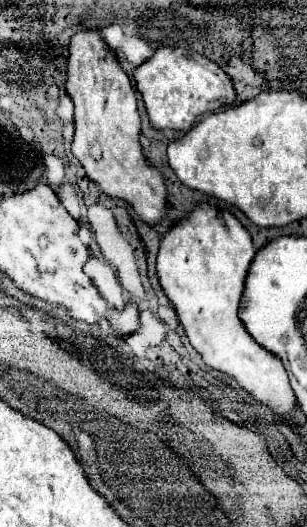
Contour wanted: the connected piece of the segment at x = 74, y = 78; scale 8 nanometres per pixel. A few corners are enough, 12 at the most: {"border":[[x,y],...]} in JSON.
{"border":[[98,32],[70,40],[72,154],[146,224],[168,212],[138,98]]}

